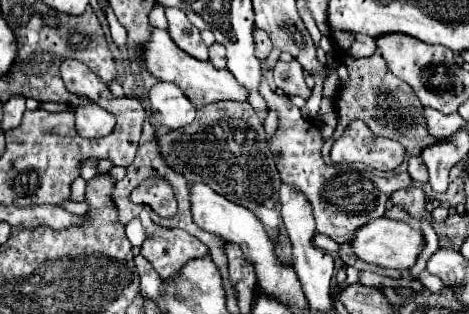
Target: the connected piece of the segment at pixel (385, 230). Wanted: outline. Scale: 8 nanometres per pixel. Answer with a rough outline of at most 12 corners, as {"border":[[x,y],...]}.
{"border":[[381,217],[353,233],[365,263],[411,269],[425,241],[417,225]]}

